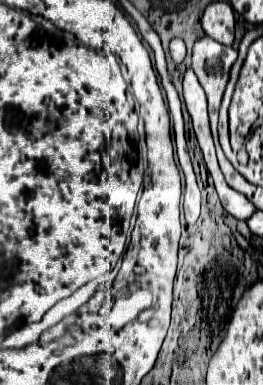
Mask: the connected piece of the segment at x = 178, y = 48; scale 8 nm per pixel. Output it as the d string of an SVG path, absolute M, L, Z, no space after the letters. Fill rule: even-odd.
M173 39L169 43L169 55L175 63L181 63L185 59L185 53L187 53L187 49L185 49L185 43L181 39Z

